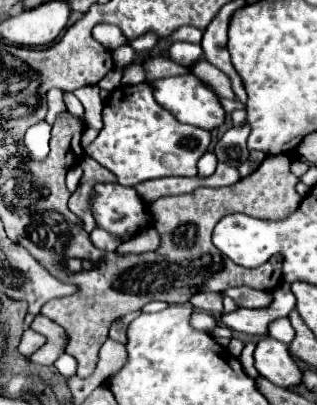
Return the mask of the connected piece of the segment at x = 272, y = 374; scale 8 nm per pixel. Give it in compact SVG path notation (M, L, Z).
M271 336L261 338L257 342L253 358L255 358L257 372L263 378L271 380L273 384L283 386L283 388L293 388L301 382L301 370L291 358L287 344Z

